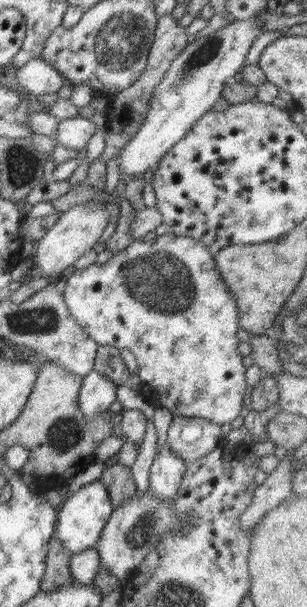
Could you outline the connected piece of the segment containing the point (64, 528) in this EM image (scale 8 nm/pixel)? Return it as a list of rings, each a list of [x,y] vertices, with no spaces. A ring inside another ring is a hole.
[[[96,480],[86,484],[74,493],[67,494],[58,507],[55,536],[73,554],[95,548],[113,508],[109,493],[102,482]]]

